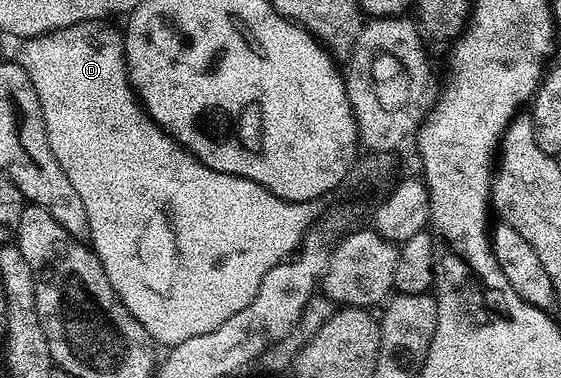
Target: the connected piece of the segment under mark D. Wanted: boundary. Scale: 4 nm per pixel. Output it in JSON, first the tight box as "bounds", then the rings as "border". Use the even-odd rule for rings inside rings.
{"bounds":[18,20,313,346],"border":[[[87,20],[25,40],[19,45],[21,48],[18,63],[26,70],[26,74],[30,74],[30,82],[34,82],[34,90],[42,106],[42,118],[46,126],[46,138],[50,142],[50,150],[54,150],[54,158],[58,158],[58,166],[66,170],[66,178],[70,178],[74,190],[78,190],[78,198],[82,198],[82,206],[86,206],[86,218],[90,222],[88,231],[90,247],[95,252],[98,262],[102,262],[102,270],[106,270],[106,278],[110,278],[110,286],[114,286],[114,294],[118,294],[126,310],[130,310],[130,314],[134,314],[134,318],[142,322],[142,326],[152,335],[157,345],[173,346],[185,342],[186,338],[194,338],[198,334],[210,334],[210,330],[218,330],[218,326],[222,326],[226,318],[238,314],[238,310],[246,310],[246,306],[254,302],[254,298],[260,292],[262,278],[266,278],[266,274],[274,270],[274,266],[289,259],[304,241],[304,236],[313,223],[313,205],[311,203],[295,204],[278,198],[250,178],[210,170],[210,166],[197,160],[173,136],[159,128],[148,117],[147,110],[141,106],[136,99],[136,93],[132,91],[132,84],[128,81],[124,38],[119,27],[111,28],[110,25],[111,23],[103,20]]]}

